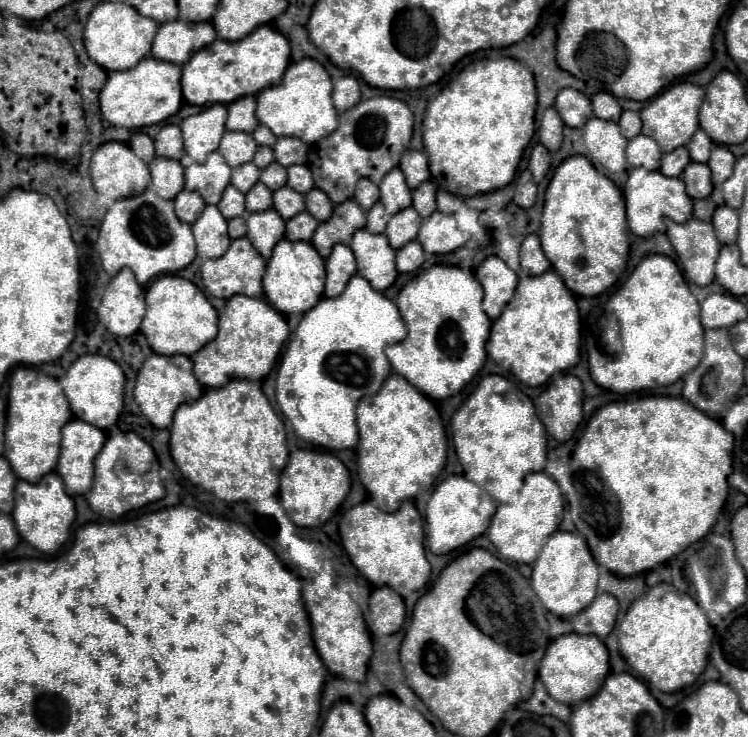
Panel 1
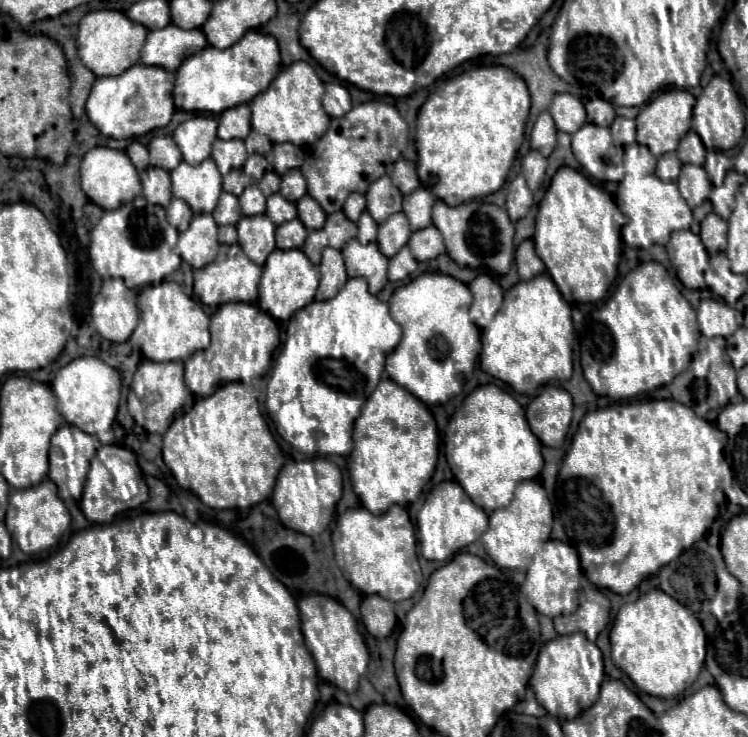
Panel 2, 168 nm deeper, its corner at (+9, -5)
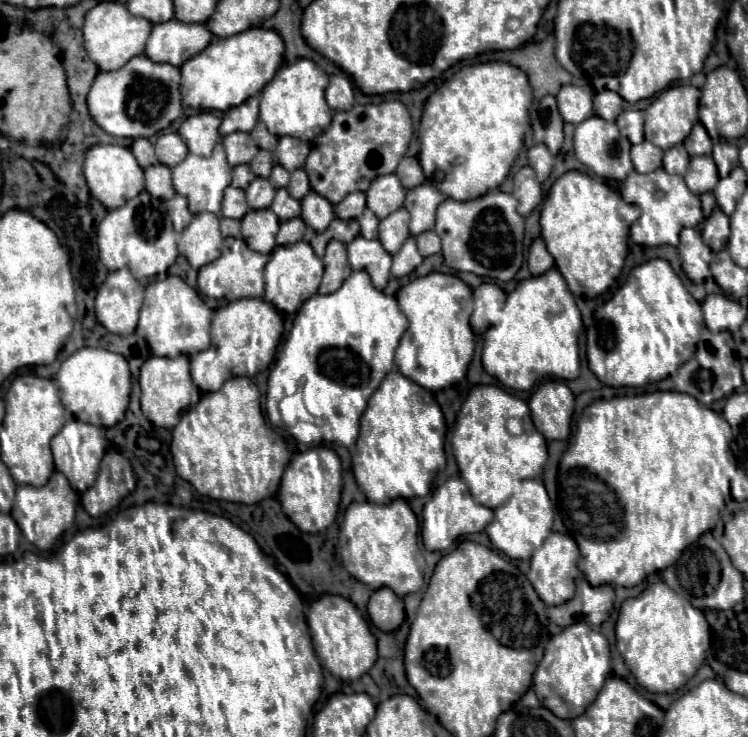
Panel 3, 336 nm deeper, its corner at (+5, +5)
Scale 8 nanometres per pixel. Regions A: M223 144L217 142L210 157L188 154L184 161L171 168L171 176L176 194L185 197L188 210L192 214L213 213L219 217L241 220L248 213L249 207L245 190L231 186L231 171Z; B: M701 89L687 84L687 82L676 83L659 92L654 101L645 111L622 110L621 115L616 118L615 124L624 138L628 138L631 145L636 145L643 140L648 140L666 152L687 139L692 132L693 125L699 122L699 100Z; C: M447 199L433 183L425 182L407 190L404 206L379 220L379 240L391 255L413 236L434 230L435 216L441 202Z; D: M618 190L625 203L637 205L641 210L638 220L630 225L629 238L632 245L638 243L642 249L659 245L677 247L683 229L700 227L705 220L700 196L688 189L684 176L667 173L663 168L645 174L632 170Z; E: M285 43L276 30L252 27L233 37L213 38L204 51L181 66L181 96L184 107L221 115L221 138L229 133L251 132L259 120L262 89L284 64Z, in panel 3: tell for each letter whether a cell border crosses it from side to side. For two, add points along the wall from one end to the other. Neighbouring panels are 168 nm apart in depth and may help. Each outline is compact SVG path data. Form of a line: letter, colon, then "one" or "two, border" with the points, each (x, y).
A: two, border (230, 186), (223, 192), (220, 203), (220, 216)
B: two, border (643, 111), (644, 123), (642, 132), (645, 139)
C: two, border (403, 206), (409, 216), (408, 229), (411, 235)
D: one
E: two, border (259, 95), (250, 96), (240, 104), (233, 105), (227, 111), (221, 113)

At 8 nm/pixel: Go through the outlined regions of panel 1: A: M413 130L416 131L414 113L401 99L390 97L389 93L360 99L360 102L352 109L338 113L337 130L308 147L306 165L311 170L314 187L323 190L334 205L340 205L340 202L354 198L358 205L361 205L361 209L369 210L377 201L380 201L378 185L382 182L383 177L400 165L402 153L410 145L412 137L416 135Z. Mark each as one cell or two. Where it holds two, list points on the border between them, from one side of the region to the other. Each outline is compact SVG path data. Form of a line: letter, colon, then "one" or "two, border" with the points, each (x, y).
A: two, border (378, 184), (368, 177), (362, 177), (355, 186), (354, 197)

